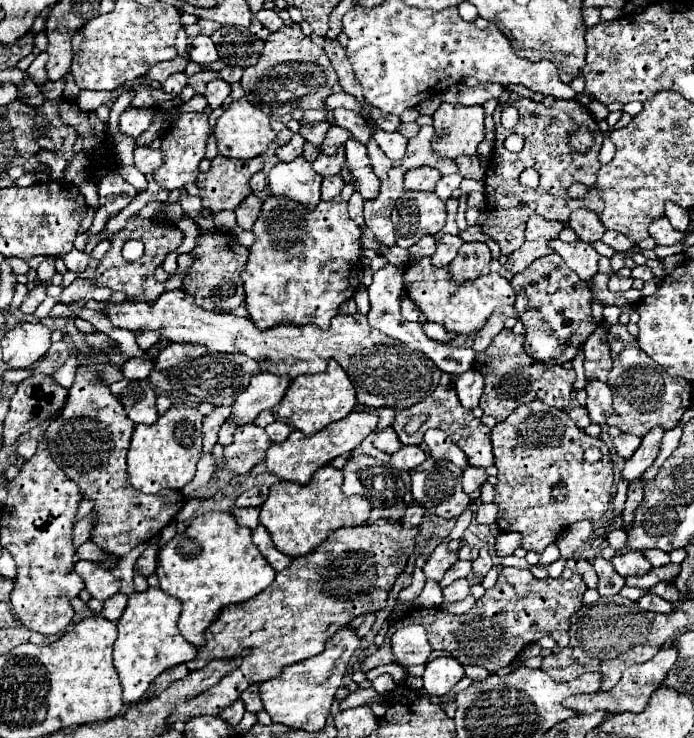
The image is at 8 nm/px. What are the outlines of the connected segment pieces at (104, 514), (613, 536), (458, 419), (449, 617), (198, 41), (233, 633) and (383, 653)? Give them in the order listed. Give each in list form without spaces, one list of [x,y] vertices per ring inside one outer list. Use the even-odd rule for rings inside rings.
[[[94,362],[78,368],[68,400],[58,418],[50,422],[44,436],[48,438],[52,458],[56,458],[58,466],[64,468],[80,490],[84,490],[82,496],[94,500],[98,524],[92,530],[90,540],[104,552],[126,556],[132,548],[154,538],[166,524],[170,524],[184,506],[186,496],[176,490],[164,490],[154,496],[132,490],[126,474],[126,452],[136,424],[128,420],[124,406],[110,394],[106,382],[98,380],[98,370],[100,366]]]
[[[620,528],[610,530],[610,532],[608,532],[608,536],[606,536],[606,540],[608,540],[608,546],[610,546],[610,548],[618,550],[618,548],[622,548],[622,546],[624,546],[624,542],[626,542],[626,532],[624,532],[624,530],[620,530]]]
[[[448,384],[448,386],[438,386],[428,398],[424,398],[424,400],[418,402],[418,404],[414,404],[412,408],[398,410],[392,428],[394,428],[394,432],[398,434],[398,438],[400,438],[402,444],[420,444],[420,440],[422,440],[422,436],[424,436],[424,432],[426,432],[428,428],[440,428],[440,430],[444,430],[444,432],[460,446],[461,450],[464,450],[464,454],[466,454],[470,466],[480,466],[480,468],[494,466],[494,456],[492,456],[492,446],[490,446],[490,428],[484,426],[478,418],[474,418],[474,416],[472,416],[472,410],[460,406],[458,396],[456,396],[456,390],[454,390],[452,384]],[[418,414],[428,414],[428,420],[420,426],[420,430],[418,430],[416,434],[408,436],[408,434],[404,432],[404,426],[406,426],[406,422],[408,422],[412,416],[418,416]]]
[[[504,568],[496,580],[496,584],[486,590],[482,598],[476,600],[476,604],[462,616],[454,616],[450,612],[444,612],[440,608],[414,608],[412,612],[404,614],[410,618],[404,618],[402,624],[422,624],[428,632],[428,642],[434,650],[446,650],[454,658],[458,658],[464,666],[476,664],[486,668],[488,672],[496,672],[504,666],[510,666],[514,658],[532,642],[536,642],[542,636],[552,636],[560,648],[568,644],[568,628],[570,628],[570,616],[584,606],[584,592],[588,586],[582,580],[582,574],[574,570],[564,570],[558,578],[544,578],[538,580],[532,576],[528,568]]]
[[[198,34],[196,38],[190,40],[188,52],[190,52],[190,58],[198,64],[210,64],[210,62],[218,60],[218,52],[216,52],[214,42],[210,40],[210,36],[204,36],[204,34]]]
[[[380,520],[368,526],[344,526],[342,530],[332,532],[312,554],[294,558],[288,568],[276,574],[276,580],[264,592],[248,602],[226,606],[220,618],[206,630],[206,644],[198,648],[198,658],[160,674],[154,680],[150,694],[168,688],[172,680],[180,680],[190,672],[204,668],[214,658],[234,658],[244,648],[250,648],[250,654],[234,672],[212,686],[212,690],[184,702],[182,710],[174,710],[168,722],[188,722],[202,714],[218,716],[226,706],[238,700],[250,684],[278,678],[288,664],[320,654],[326,640],[348,626],[352,618],[382,610],[390,588],[398,574],[404,572],[406,562],[414,552],[414,538],[418,532],[420,528],[404,528],[400,522],[392,520]]]
[[[386,638],[384,644],[382,644],[372,656],[368,656],[368,658],[362,662],[360,670],[366,674],[368,670],[372,670],[372,668],[376,668],[376,666],[382,666],[382,664],[390,664],[390,662],[396,662],[396,658],[394,658],[392,646],[390,646],[390,642],[388,642],[388,638]]]

